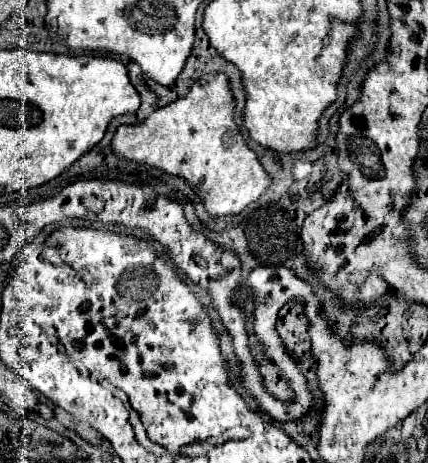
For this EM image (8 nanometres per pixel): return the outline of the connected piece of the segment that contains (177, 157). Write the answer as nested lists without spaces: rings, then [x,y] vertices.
[[[205,74],[199,78],[189,94],[177,102],[171,102],[165,108],[155,110],[147,120],[137,126],[119,126],[113,136],[113,154],[117,158],[129,160],[133,164],[145,164],[149,168],[157,168],[163,174],[183,178],[189,186],[201,188],[201,204],[205,206],[211,218],[235,216],[251,202],[259,200],[259,196],[269,188],[271,178],[259,164],[255,152],[243,140],[235,120],[233,120],[233,98],[227,86],[225,74]]]

